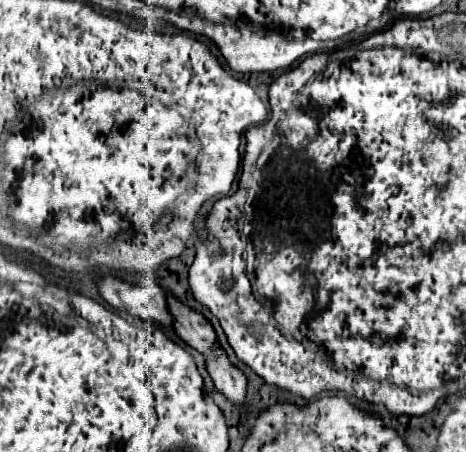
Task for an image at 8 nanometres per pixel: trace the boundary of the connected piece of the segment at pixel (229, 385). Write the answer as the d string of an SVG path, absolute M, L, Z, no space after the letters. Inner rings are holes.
M215 343L215 353L211 359L207 359L207 371L215 383L215 389L223 393L233 403L241 405L245 399L247 379L241 369L231 365L225 349L221 349L219 343Z

